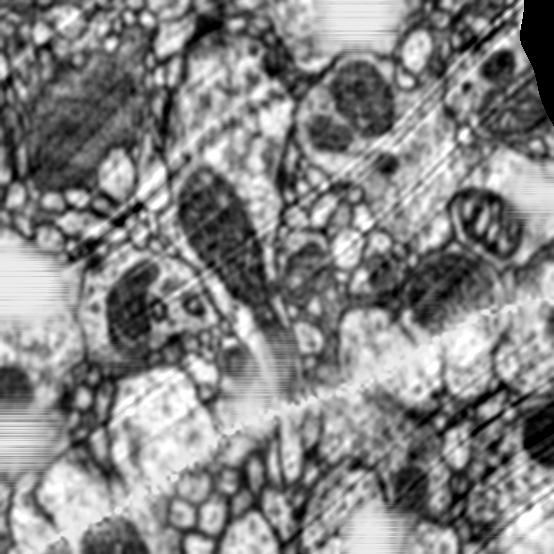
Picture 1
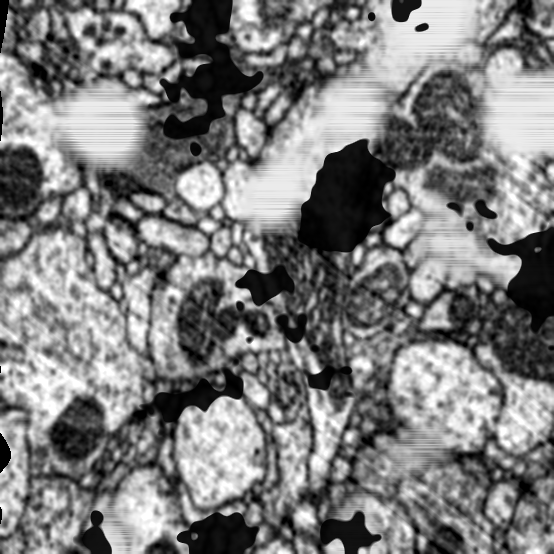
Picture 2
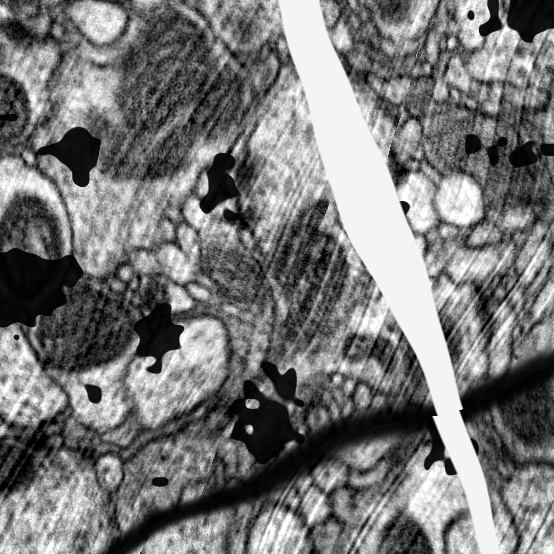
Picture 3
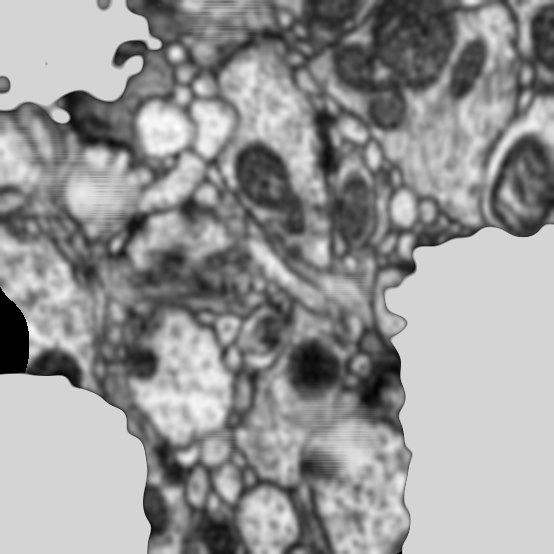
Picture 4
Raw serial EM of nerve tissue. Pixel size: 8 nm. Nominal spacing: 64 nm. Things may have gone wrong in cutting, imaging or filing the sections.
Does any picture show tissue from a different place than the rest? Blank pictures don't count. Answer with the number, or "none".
none

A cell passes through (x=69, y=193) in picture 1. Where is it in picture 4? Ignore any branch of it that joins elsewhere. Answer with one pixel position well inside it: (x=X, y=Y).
(x=98, y=156)

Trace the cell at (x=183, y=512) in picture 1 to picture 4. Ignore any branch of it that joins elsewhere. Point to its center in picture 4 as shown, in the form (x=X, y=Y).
(x=198, y=480)

